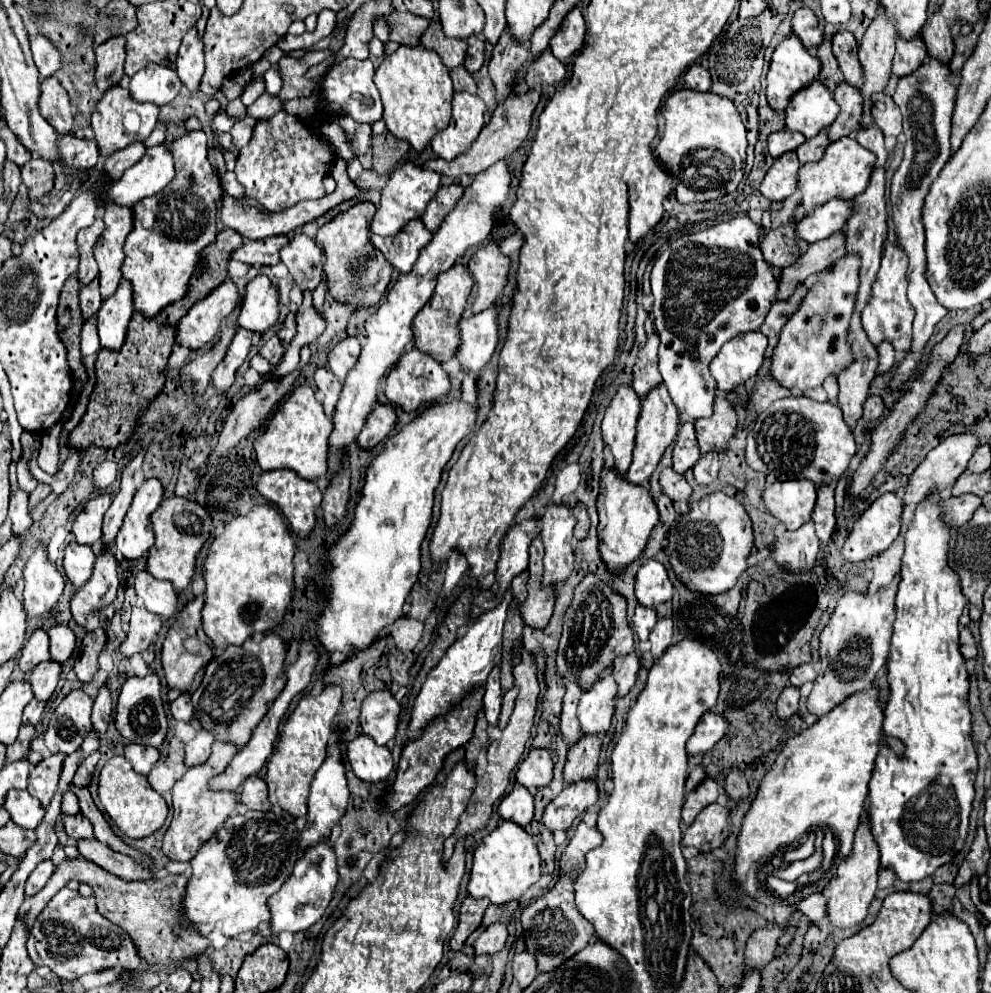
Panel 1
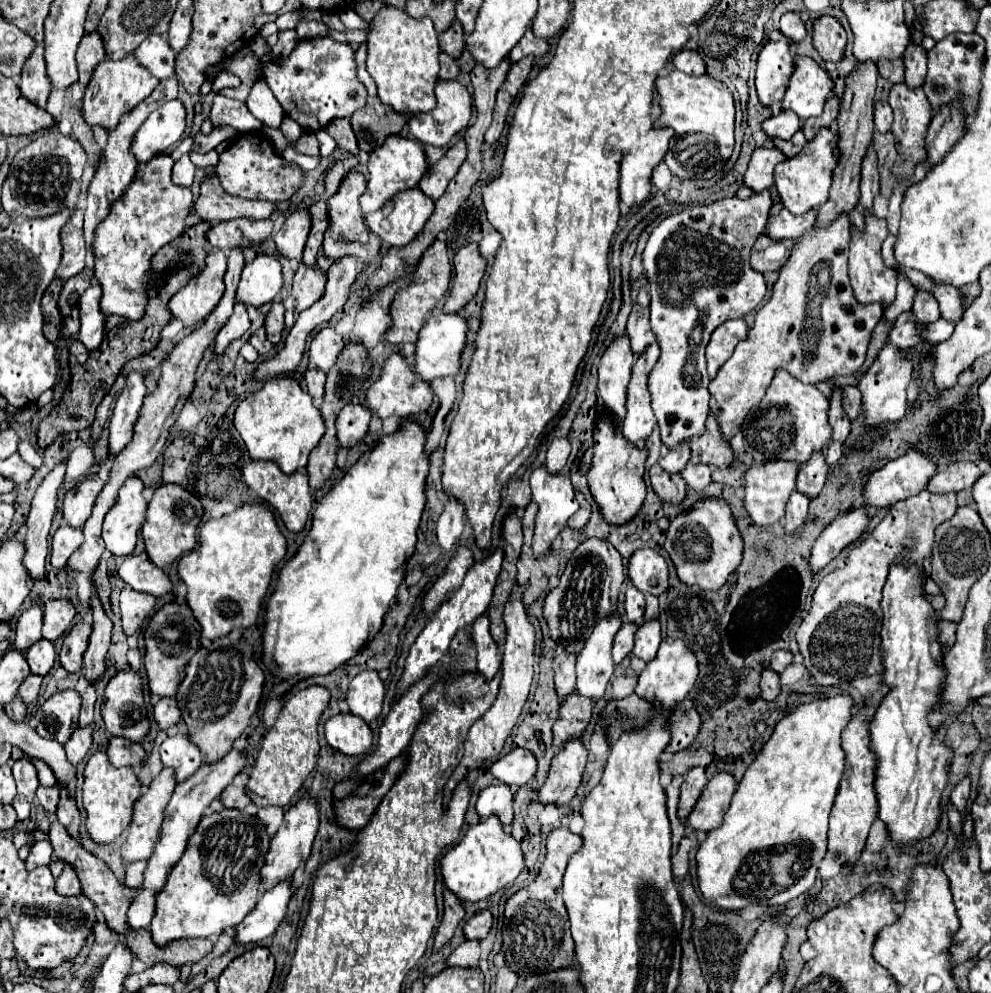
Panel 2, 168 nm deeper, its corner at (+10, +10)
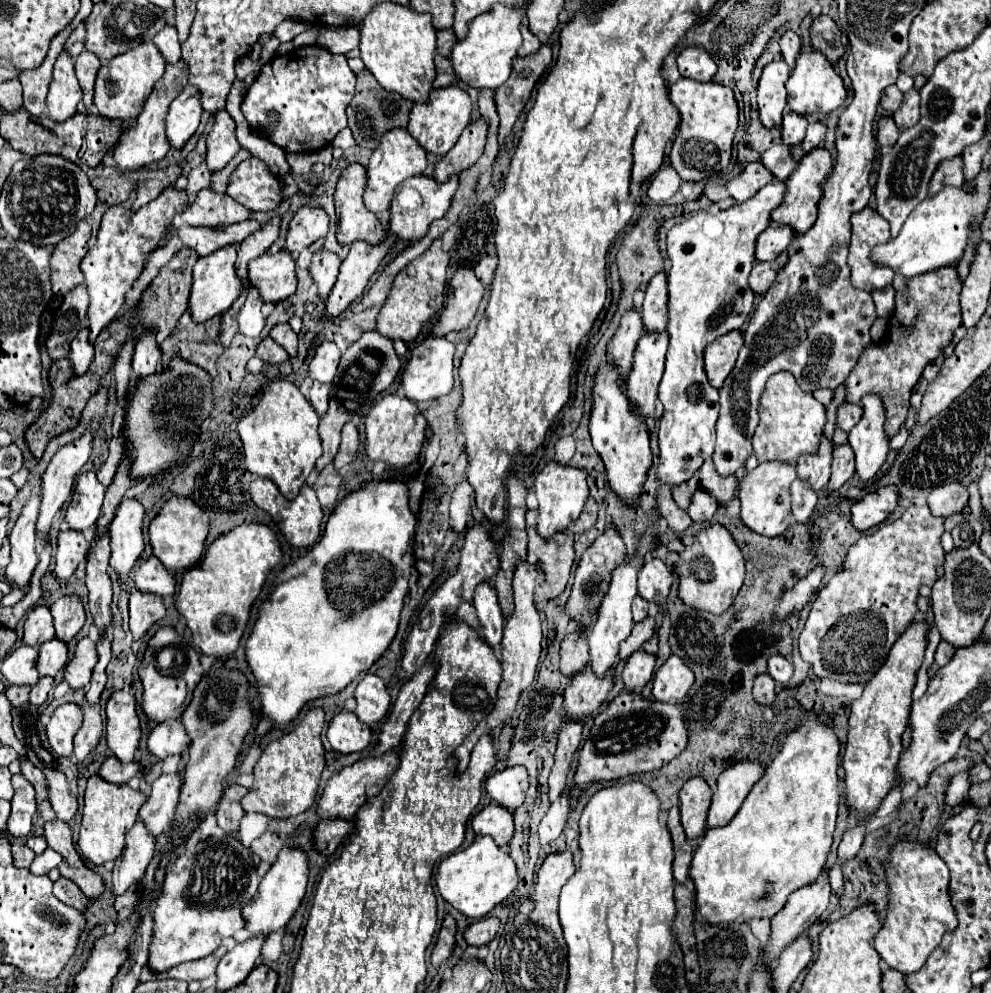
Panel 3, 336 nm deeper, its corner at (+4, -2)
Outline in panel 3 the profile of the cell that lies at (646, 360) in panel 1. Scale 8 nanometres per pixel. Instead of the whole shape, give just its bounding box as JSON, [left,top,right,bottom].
[642,272,668,332]

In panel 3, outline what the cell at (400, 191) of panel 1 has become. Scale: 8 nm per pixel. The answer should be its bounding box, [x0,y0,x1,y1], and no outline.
[364,128,426,214]

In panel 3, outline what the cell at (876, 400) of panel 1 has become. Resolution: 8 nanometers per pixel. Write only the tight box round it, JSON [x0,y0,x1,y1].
[836,402,862,432]

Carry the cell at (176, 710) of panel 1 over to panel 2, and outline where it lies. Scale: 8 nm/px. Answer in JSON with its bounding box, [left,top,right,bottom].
[144,602,200,730]

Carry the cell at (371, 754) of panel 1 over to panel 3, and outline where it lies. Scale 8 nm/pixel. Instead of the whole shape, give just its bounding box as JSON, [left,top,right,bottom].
[328,712,370,754]

